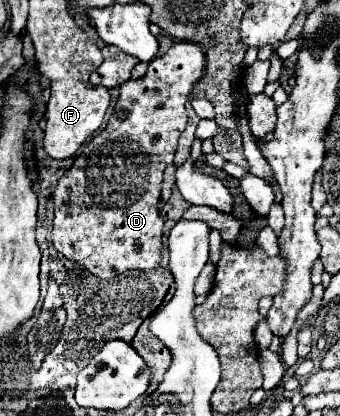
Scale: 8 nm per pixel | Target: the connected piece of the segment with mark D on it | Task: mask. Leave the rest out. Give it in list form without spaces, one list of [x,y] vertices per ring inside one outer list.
[[[176,41],[166,55],[148,63],[148,73],[142,79],[130,79],[120,87],[116,115],[108,127],[92,141],[84,143],[74,157],[74,165],[60,177],[54,191],[54,231],[52,243],[58,253],[70,257],[80,269],[98,279],[112,279],[128,269],[150,271],[160,263],[162,253],[162,219],[158,213],[162,173],[168,163],[174,163],[178,137],[186,127],[186,101],[194,83],[204,73],[204,53],[200,45]]]

